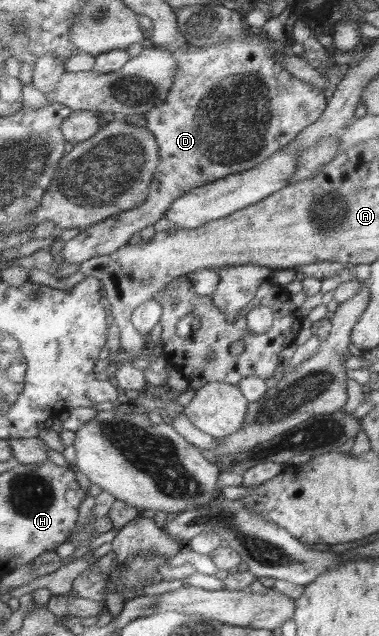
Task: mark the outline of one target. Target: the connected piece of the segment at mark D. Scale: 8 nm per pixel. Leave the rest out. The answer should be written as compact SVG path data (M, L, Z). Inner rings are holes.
M248 31L243 39L205 46L187 45L185 51L171 51L177 71L173 83L163 101L155 103L145 115L146 128L158 142L159 164L151 181L149 198L138 208L119 212L98 224L81 230L74 238L65 242L66 264L82 264L93 257L105 256L137 239L139 231L161 219L170 204L194 188L210 184L223 177L241 173L265 162L275 151L287 146L297 133L314 123L326 106L322 90L315 85L299 81L287 73L275 59L277 52L289 52L289 46L268 39L257 31Z

